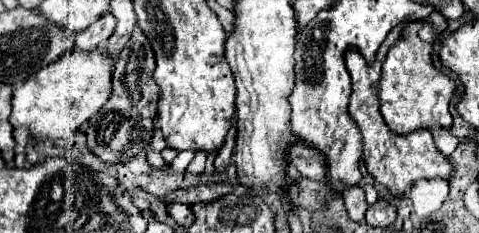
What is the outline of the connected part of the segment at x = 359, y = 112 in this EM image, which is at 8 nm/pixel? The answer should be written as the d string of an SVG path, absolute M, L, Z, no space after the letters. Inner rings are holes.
M408 24L398 26L386 36L386 40L382 42L382 46L378 50L378 56L376 56L374 64L364 62L362 54L358 54L356 48L346 50L346 68L350 70L350 76L352 76L352 96L350 96L350 104L348 104L348 114L358 124L358 130L362 134L364 164L366 164L368 172L380 184L384 184L394 196L404 196L410 190L412 182L416 182L420 178L428 178L428 180L430 178L444 178L444 180L448 180L450 174L452 174L452 168L450 168L448 160L436 150L432 134L428 130L416 130L412 134L398 136L398 134L392 134L392 130L386 126L386 122L380 114L380 104L378 96L374 92L374 82L378 82L378 78L381 76L386 52L390 50L392 42L396 42L398 36L402 36L402 30L406 26ZM348 52L352 52L352 54L348 54Z

